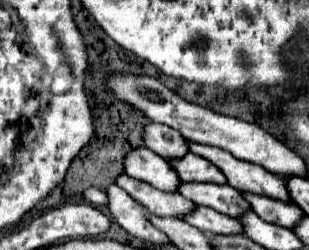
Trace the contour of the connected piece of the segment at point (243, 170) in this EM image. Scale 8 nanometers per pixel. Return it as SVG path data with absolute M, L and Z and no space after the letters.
M190 142L190 152L204 156L212 164L216 164L228 178L228 184L240 192L268 196L268 198L274 198L280 202L292 202L292 198L288 194L286 178L282 178L274 172L268 172L266 168L262 168L258 164L238 160L230 152L224 152L224 150L212 148L212 146L194 144L194 142Z

